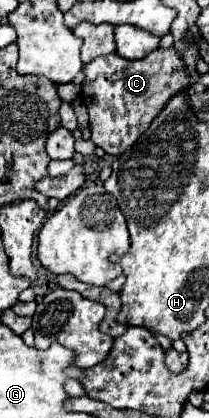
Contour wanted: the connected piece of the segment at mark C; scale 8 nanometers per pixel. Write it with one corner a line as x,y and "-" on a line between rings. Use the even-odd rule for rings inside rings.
157,48
141,60
125,60
117,54
99,56
97,60
85,64
83,72
85,82
81,98
89,112
91,140
113,156
131,148
141,132
145,132
151,120
161,112
165,102
189,84
187,68
173,48

